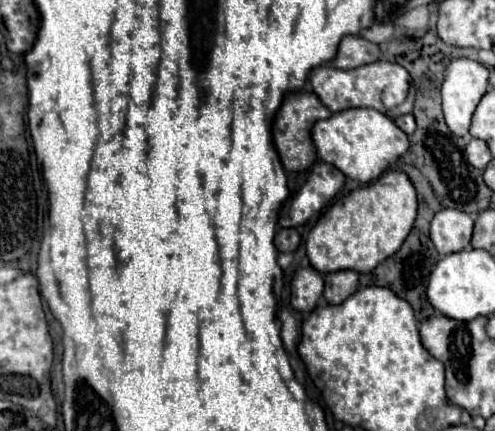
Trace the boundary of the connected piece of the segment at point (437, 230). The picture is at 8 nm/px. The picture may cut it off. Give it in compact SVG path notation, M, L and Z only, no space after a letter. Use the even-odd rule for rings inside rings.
M441 209L431 221L429 237L439 255L457 253L471 247L473 221L465 211Z

